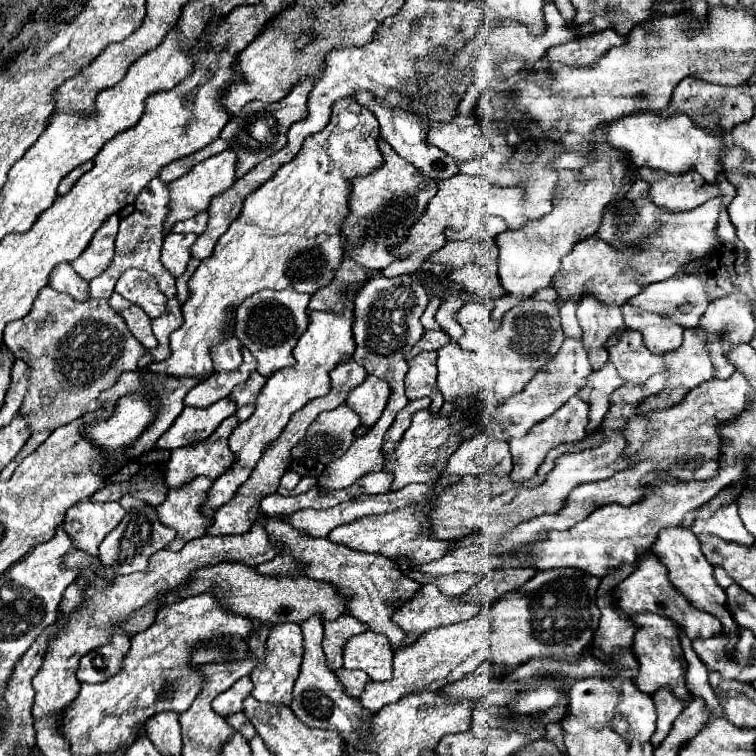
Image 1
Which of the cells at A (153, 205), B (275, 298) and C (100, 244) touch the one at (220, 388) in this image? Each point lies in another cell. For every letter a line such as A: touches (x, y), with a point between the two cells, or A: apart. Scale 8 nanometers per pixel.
A: apart
B: touches (253, 355)
C: apart

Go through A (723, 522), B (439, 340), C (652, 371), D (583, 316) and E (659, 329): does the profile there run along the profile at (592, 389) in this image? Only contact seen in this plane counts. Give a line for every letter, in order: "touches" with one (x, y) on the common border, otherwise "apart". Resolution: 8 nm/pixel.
A: apart
B: apart
C: touches (617, 371)
D: touches (600, 367)
E: apart

